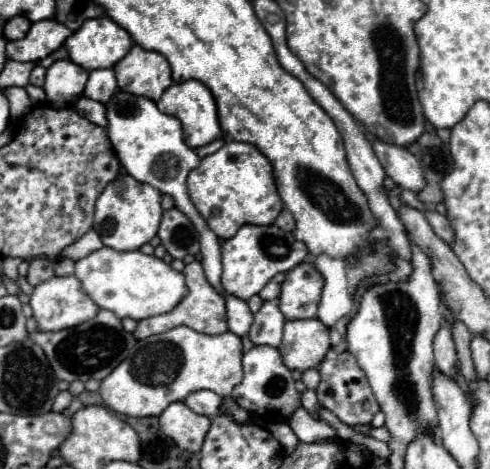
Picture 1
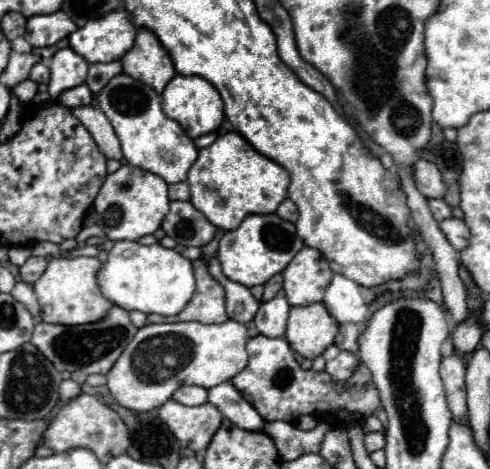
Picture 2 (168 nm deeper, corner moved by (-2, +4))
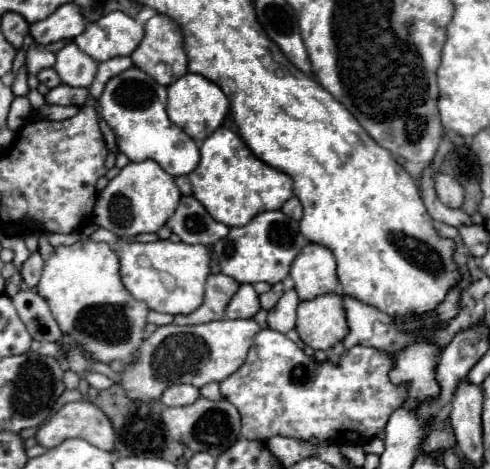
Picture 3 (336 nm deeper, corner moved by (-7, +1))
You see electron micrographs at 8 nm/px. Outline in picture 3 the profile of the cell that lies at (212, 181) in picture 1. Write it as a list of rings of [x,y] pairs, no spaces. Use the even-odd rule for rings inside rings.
[[[220,126],[200,146],[200,162],[192,174],[188,174],[194,196],[208,210],[208,214],[226,226],[244,226],[256,214],[266,210],[280,210],[288,198],[292,198],[292,178],[264,162],[260,162],[244,140]]]

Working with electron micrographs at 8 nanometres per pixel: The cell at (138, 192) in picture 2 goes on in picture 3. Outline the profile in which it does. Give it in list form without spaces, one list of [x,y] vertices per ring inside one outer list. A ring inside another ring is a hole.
[[[154,160],[130,162],[120,174],[108,182],[98,194],[94,206],[94,222],[118,236],[136,236],[142,232],[158,232],[180,204],[180,190],[174,176],[164,172]]]

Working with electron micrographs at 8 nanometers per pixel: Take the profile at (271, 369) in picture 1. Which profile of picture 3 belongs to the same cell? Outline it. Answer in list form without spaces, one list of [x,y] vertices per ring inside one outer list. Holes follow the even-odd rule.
[[[266,328],[256,334],[254,346],[250,348],[240,370],[220,382],[220,392],[238,408],[242,416],[242,436],[248,440],[266,442],[268,438],[272,438],[272,434],[280,434],[300,440],[316,438],[320,442],[332,442],[338,436],[340,442],[346,442],[358,436],[358,442],[362,442],[382,432],[390,414],[400,408],[404,404],[404,398],[408,396],[408,386],[396,386],[390,382],[390,370],[394,370],[394,358],[384,350],[370,346],[352,346],[342,354],[338,364],[318,362],[314,356],[308,356],[296,342],[286,338],[286,334]]]

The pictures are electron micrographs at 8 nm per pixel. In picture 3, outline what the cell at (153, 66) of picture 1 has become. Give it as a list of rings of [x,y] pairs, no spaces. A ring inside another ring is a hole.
[[[164,14],[152,16],[144,24],[144,40],[132,52],[132,60],[140,70],[144,70],[148,76],[152,76],[162,86],[170,86],[180,76],[184,76],[188,72],[188,56],[184,52],[184,40],[182,40],[182,32],[178,24]]]

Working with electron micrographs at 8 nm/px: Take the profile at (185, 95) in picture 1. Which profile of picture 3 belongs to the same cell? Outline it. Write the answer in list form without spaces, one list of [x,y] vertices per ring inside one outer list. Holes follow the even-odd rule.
[[[188,72],[168,86],[168,104],[166,104],[168,118],[198,144],[222,124],[222,120],[228,114],[228,106],[230,106],[228,96],[220,90],[220,86],[216,86],[212,80],[200,74]]]

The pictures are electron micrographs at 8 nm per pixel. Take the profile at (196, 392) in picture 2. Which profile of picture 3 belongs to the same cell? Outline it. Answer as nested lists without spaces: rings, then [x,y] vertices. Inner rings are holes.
[[[176,384],[170,386],[168,390],[164,390],[164,394],[160,396],[160,402],[164,406],[186,406],[196,402],[196,398],[200,396],[198,388],[190,386],[190,384]]]

